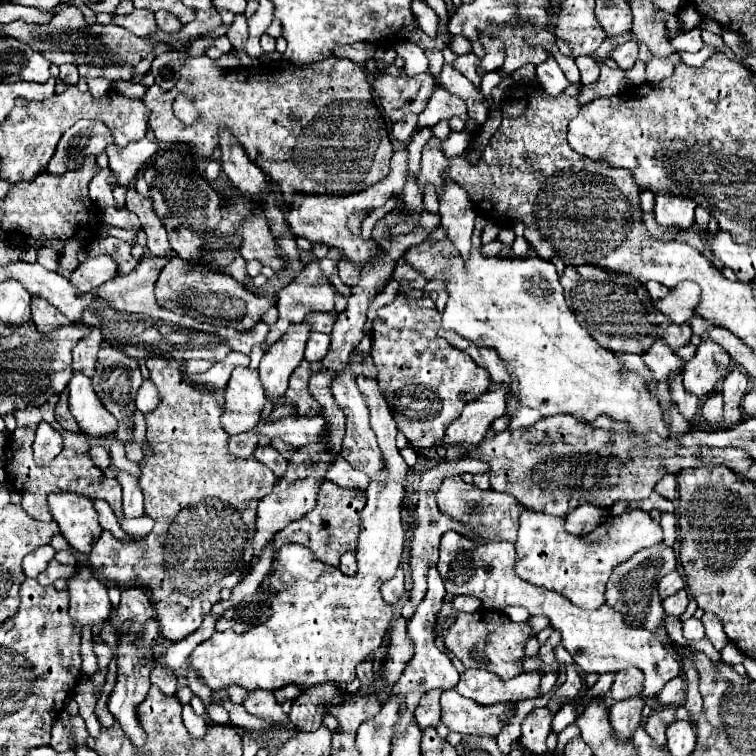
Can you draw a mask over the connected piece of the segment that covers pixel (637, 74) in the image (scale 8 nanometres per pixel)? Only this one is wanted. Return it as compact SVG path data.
M638 60L638 62L634 64L634 68L626 72L626 78L628 78L628 84L644 84L644 82L646 82L644 62L642 62L642 60Z

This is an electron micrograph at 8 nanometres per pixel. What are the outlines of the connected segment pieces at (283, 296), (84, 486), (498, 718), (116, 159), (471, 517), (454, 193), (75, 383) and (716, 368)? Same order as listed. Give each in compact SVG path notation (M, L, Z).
M318 260L306 264L304 280L296 280L278 292L276 308L280 312L280 318L270 328L268 344L280 340L286 334L288 326L300 324L300 320L304 320L304 314L310 310L334 312L334 298L336 290L322 274Z
M58 422L52 428L58 430L64 438L64 450L56 458L56 492L78 492L78 494L84 494L84 496L90 496L90 498L102 498L112 506L112 510L116 514L122 514L122 488L116 480L106 478L102 474L102 470L92 464L92 460L88 460L90 444L86 442L86 436L68 432Z
M444 690L442 698L442 722L460 734L478 734L478 736L498 736L504 722L512 716L514 706L492 704L488 708L460 696L456 690Z
M150 138L130 142L124 148L116 148L114 144L110 144L106 152L110 160L110 170L114 172L118 184L128 186L134 180L134 176L150 162L150 158L158 154L158 150L158 144Z
M462 476L444 478L440 488L434 492L434 498L436 498L442 514L472 528L478 538L488 540L488 542L490 540L508 540L508 542L516 540L516 520L518 520L518 514L522 508L516 498L512 498L504 492L496 492L496 490L480 490L474 484L464 482Z
M448 180L448 188L444 196L440 196L440 226L448 234L448 240L460 252L464 260L470 256L470 238L474 232L476 210L474 204L468 200L468 194Z
M74 372L70 384L70 412L76 418L80 430L84 434L92 436L104 436L104 434L114 434L118 428L116 418L102 406L100 398L96 396L92 382L88 376L82 372Z
M704 340L696 356L686 362L688 368L684 368L684 388L688 394L694 394L698 398L708 398L714 394L716 382L728 374L730 368L730 356L712 340Z

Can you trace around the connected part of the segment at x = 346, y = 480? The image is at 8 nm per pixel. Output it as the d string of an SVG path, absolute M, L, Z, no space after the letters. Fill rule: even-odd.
M338 454L336 462L330 464L326 476L336 476L336 484L344 486L344 488L358 488L358 490L366 490L370 484L370 478L364 476L364 472L354 470L348 462L342 460L342 456Z

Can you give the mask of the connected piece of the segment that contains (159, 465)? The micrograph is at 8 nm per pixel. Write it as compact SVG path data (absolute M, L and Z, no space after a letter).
M160 356L146 358L146 368L150 370L150 380L158 388L160 404L154 412L144 414L148 426L146 438L152 456L140 462L140 486L146 500L144 514L148 514L156 524L146 538L132 542L122 542L110 532L102 532L100 540L88 554L88 566L100 580L108 580L120 588L142 586L152 596L162 636L176 642L192 634L202 624L212 606L220 602L222 588L234 588L244 578L246 564L250 564L254 556L252 542L256 534L256 504L272 492L280 478L254 456L246 460L228 456L226 446L230 436L220 424L220 416L224 412L222 392L208 392L188 384L182 366L176 360Z

